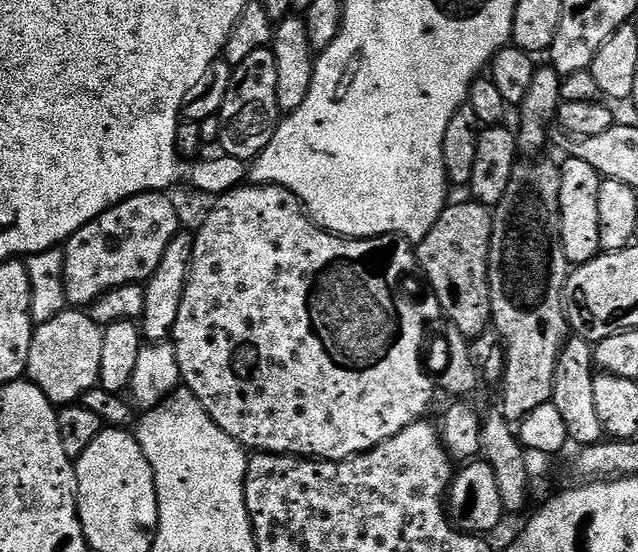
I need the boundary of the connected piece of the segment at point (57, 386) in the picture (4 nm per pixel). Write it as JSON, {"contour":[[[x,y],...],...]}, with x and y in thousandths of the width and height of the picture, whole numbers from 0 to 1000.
{"contour":[[[103,562],[78,583],[55,589],[47,620],[42,687],[72,714],[75,726],[89,736],[113,736],[130,726],[132,716],[157,694],[160,663],[160,612],[163,594],[149,587],[132,562]]]}

